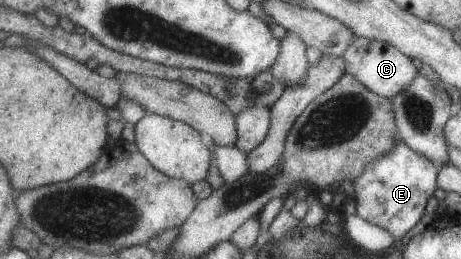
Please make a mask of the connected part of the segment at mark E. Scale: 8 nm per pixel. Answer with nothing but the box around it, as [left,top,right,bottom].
[352,139,437,240]

